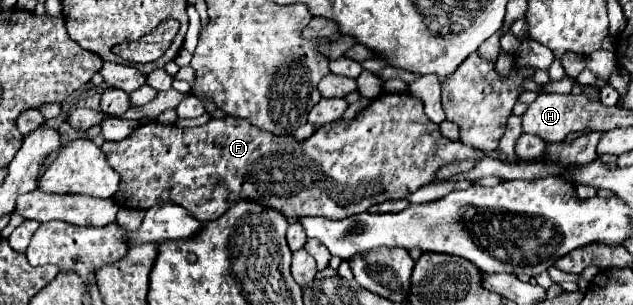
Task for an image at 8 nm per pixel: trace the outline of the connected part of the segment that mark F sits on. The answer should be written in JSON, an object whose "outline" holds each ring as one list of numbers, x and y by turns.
{"outline":[[383,93,379,95,377,99,373,99,365,111,357,113,357,117,353,117,353,121,345,121,345,119,339,119,339,121,333,121,333,123,325,123,323,127,317,127,317,133,313,133,313,137,305,139,305,141,297,141,295,137,291,135,285,135,285,137,277,137,273,133,267,133,267,131,261,131,257,127,253,127,249,121,245,119,239,119,239,117,223,117,223,119,211,119,207,121,205,125,201,127,189,127,189,129,179,129,177,125,163,125,163,123,157,123,157,121,151,121,151,123,145,123,145,125,139,125,127,139,123,141,115,141,115,143,109,143,105,141,101,151,105,153,107,157,107,163,119,173,121,177,121,185,119,185,119,191,115,195,115,203,121,207,129,207,129,209,149,209,153,205,163,205,163,203,173,203,173,205,181,205,185,207,189,213,193,213,193,217,197,217,197,221,213,221,217,217,221,217,231,203,235,201,241,201,241,199,249,199,249,201,257,201,269,209,277,209,279,213,283,213,285,217,305,217,305,215,321,215,321,217,329,217,329,219,345,219,345,217,351,217,351,215,357,215,357,213,363,213,367,211,371,205,375,203,381,203,381,197,385,201,389,199,405,199,409,193,417,191,419,187,431,183,435,179,435,173,437,169,441,169,441,165,449,165,453,161,465,161,465,159,471,159,471,161,481,161,485,157,493,157,493,159,501,159,497,157,497,149,495,151,489,151,489,153,481,153,479,149,473,149,471,145,463,145,461,141,449,141,445,139,441,133,439,133,439,125,435,125,433,121,429,121,423,113,423,101,419,97,409,97,405,93]]}

